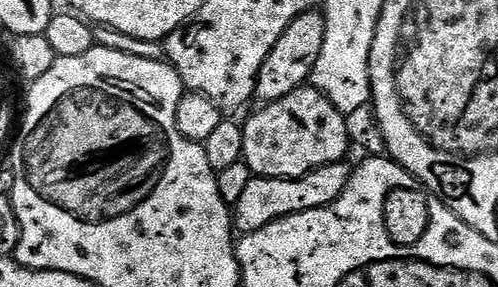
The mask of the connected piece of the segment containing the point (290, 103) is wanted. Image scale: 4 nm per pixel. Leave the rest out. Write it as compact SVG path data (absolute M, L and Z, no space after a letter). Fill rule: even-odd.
M304 85L277 101L260 106L243 128L243 157L252 176L260 179L296 179L318 167L344 158L349 140L344 112L338 111L316 87Z

